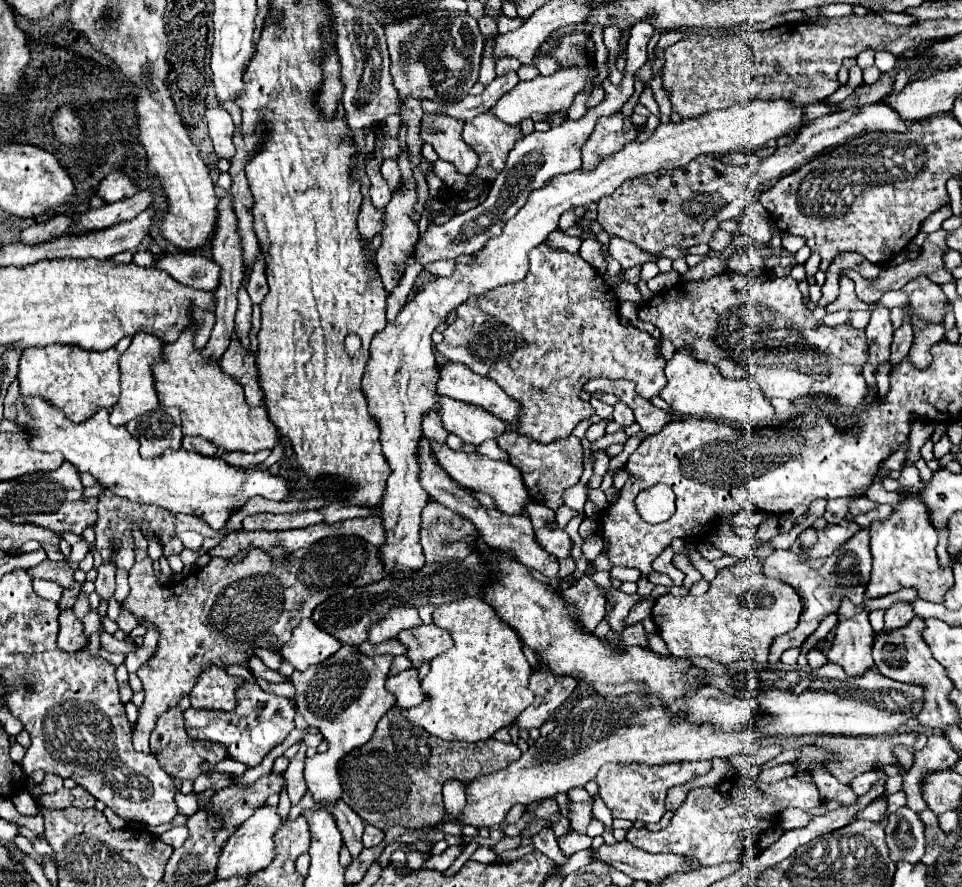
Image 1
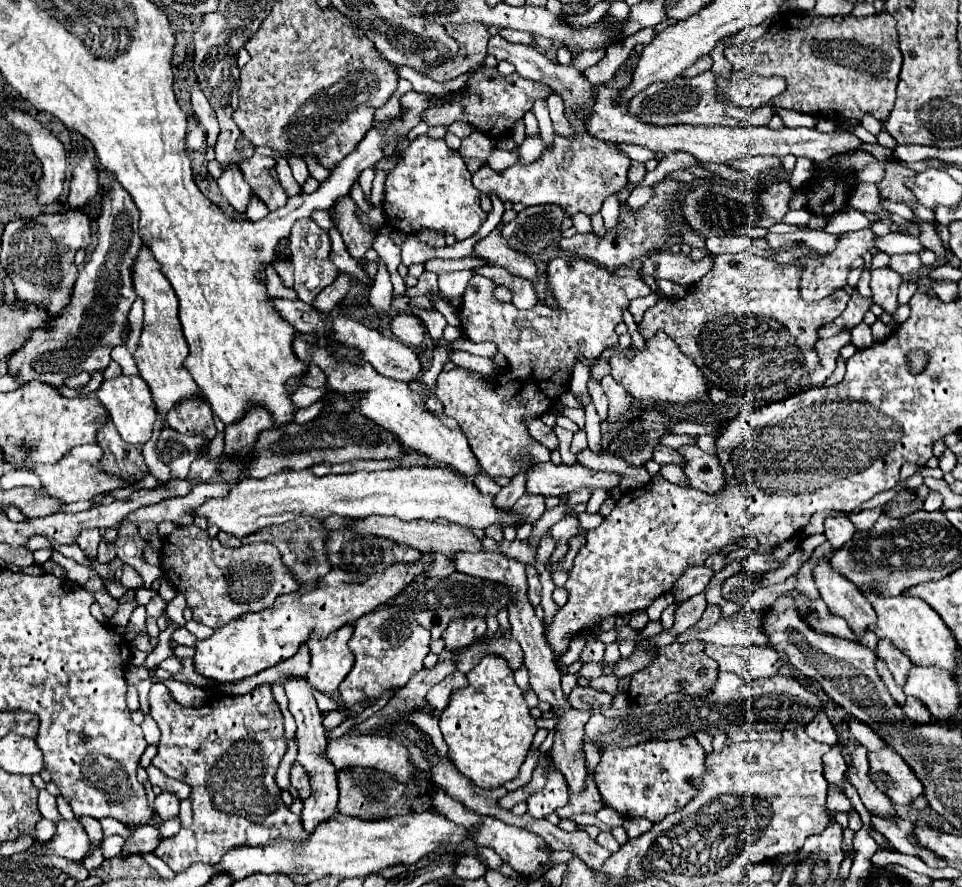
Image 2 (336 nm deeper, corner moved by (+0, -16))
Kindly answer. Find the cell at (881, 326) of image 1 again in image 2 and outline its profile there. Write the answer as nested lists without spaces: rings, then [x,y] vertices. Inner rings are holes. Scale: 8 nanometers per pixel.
[[[876,268],[870,272],[870,288],[874,302],[884,308],[884,312],[894,314],[898,308],[898,286],[902,284],[902,278],[892,268]]]

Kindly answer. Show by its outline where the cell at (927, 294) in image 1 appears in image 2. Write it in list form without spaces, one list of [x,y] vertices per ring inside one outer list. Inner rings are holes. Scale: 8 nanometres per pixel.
[[[894,254],[894,256],[890,256],[890,268],[896,270],[898,274],[914,272],[920,266],[922,266],[922,262],[920,262],[918,254]]]

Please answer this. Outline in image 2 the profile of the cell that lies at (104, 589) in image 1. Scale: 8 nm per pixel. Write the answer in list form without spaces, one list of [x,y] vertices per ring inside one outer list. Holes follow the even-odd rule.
[[[98,528],[82,530],[82,532],[76,536],[76,544],[84,550],[84,554],[88,554],[90,558],[96,558],[98,544],[100,544],[100,532],[98,532]]]

